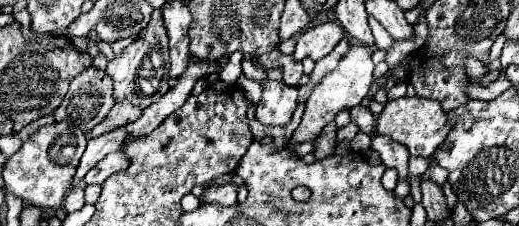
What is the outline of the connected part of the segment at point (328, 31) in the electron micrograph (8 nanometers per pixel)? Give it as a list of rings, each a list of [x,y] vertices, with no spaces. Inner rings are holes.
[[[323,23],[323,25],[315,25],[311,29],[305,29],[299,39],[297,39],[297,47],[293,57],[297,61],[311,57],[313,61],[323,59],[325,55],[329,55],[333,51],[333,47],[345,37],[345,31],[339,23]]]

